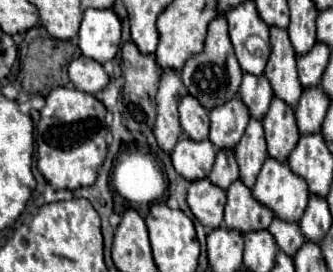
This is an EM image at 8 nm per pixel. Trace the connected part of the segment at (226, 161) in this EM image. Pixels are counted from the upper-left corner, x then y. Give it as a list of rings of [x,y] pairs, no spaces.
[[[227,149],[217,151],[217,159],[209,175],[209,181],[213,185],[219,185],[223,191],[227,191],[229,185],[235,183],[237,179],[239,179],[239,167],[237,167],[233,151],[227,151]]]

